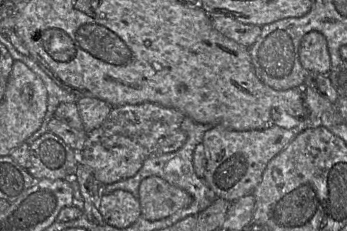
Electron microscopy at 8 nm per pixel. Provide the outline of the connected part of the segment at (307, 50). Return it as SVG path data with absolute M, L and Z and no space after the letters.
M310 31L301 40L299 48L301 65L309 72L327 75L331 68L331 59L324 35Z

